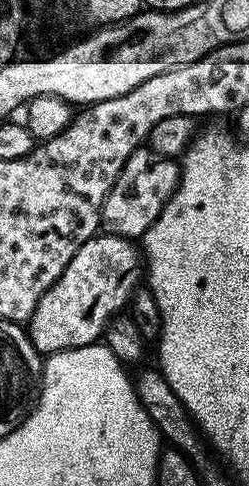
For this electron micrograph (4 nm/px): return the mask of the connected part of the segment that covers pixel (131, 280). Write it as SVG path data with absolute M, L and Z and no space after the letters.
M102 232L96 237L87 239L79 251L67 263L63 275L39 299L35 311L29 316L27 332L31 343L37 348L38 353L48 355L58 353L64 349L84 350L84 345L89 345L93 340L104 334L107 323L111 318L118 316L128 306L134 289L138 288L143 277L143 257L132 240L128 237L116 237L107 232Z

